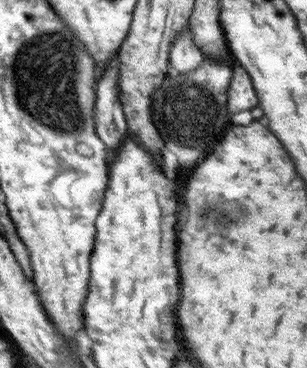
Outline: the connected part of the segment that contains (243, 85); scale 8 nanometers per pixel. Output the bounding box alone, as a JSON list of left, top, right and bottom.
[227,64,258,118]

